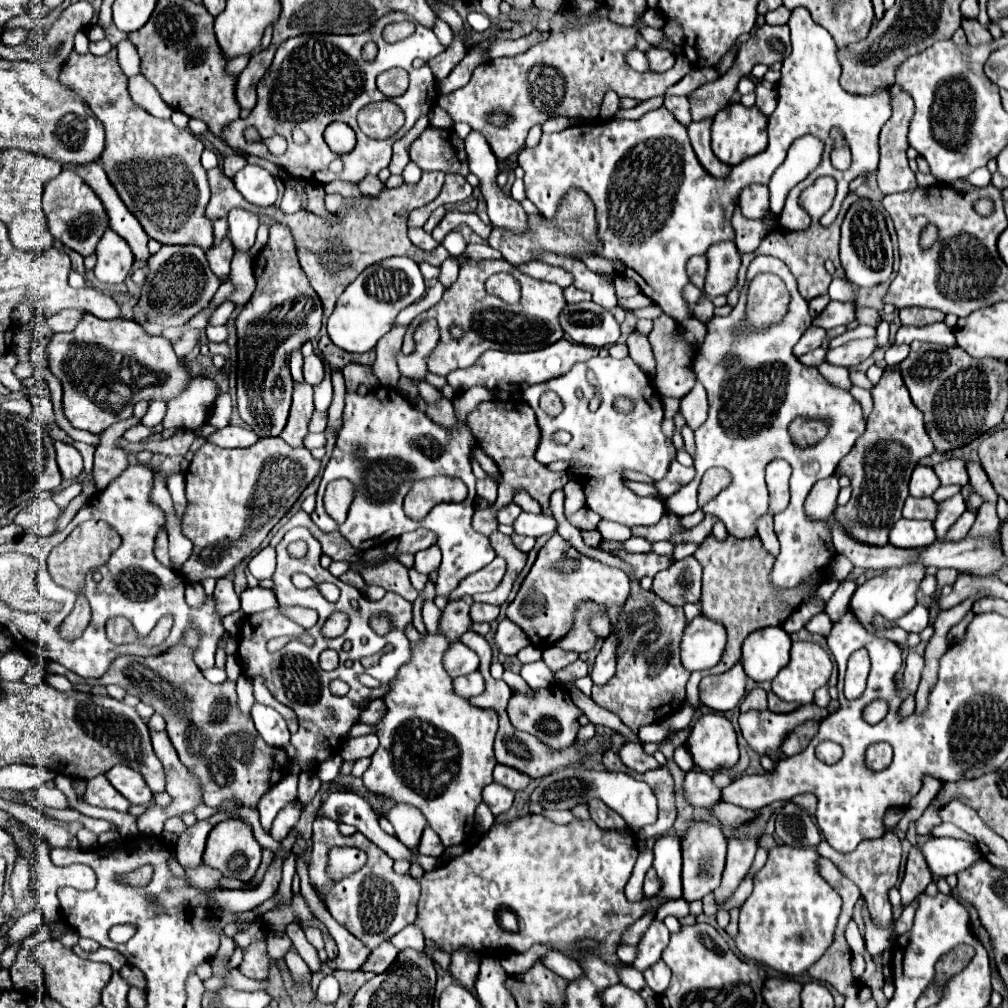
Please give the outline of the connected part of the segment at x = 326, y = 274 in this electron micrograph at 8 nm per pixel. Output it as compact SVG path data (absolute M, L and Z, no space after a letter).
M220 168L208 170L208 182L210 182L210 204L206 206L206 218L208 220L218 220L218 218L226 218L228 212L232 208L244 208L248 212L254 212L258 216L268 216L280 224L284 224L286 228L290 228L294 242L296 242L296 250L298 250L298 260L302 270L306 272L312 288L316 290L316 294L322 300L324 306L324 318L328 318L336 306L336 296L340 296L346 286L350 282L354 282L354 278L368 266L382 262L384 258L392 258L392 256L408 256L412 260L420 262L428 262L432 266L440 266L446 258L454 258L450 256L442 246L438 246L432 252L424 252L420 248L416 248L406 234L406 220L410 210L420 208L428 202L432 202L438 194L440 188L444 184L444 172L422 172L420 182L416 184L402 184L396 190L384 188L378 196L364 196L358 190L358 184L350 184L336 180L326 184L324 190L326 193L336 193L344 198L352 198L362 200L362 208L340 208L334 216L338 216L338 224L326 224L322 218L300 210L296 214L284 214L280 208L276 206L254 206L250 202L244 200L244 196L234 188L234 182L230 178L226 178L222 174Z

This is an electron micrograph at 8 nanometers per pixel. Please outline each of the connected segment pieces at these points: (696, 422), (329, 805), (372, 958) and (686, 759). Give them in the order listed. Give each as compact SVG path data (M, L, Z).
M698 382L682 400L680 400L680 414L684 416L686 424L696 430L702 426L708 418L708 400L706 400L706 390Z
M350 790L330 792L328 798L322 802L322 806L316 810L316 816L328 816L336 822L340 820L344 824L356 826L368 840L372 840L376 846L384 848L384 852L388 852L388 856L392 856L394 860L400 860L400 858L406 858L408 862L416 860L422 864L422 868L426 872L432 872L434 868L438 868L438 858L432 858L432 856L414 858L396 836L386 834L378 826L378 818L374 816L372 808L368 808L366 800Z
M392 942L380 944L376 950L372 950L372 954L368 956L368 960L366 960L366 964L362 966L362 970L374 972L374 974L382 974L382 972L388 970L388 966L396 960L398 952L400 952L400 950L398 950Z
M680 746L674 751L674 761L678 764L678 766L684 771L690 771L693 766L694 762L690 752L685 746Z

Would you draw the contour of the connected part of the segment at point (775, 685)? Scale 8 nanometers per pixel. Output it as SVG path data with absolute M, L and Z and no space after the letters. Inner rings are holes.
M794 642L790 662L772 680L772 692L798 704L810 704L816 688L824 686L832 672L832 660L824 648L814 642Z

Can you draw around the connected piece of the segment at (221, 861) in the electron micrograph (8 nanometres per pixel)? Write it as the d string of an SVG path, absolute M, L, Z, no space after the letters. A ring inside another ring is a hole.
M224 820L224 822L220 822L210 832L208 842L206 842L206 850L204 850L204 864L218 870L222 876L238 878L242 882L250 882L254 878L254 874L260 866L260 858L262 858L262 848L256 842L250 824L246 824L242 820Z

